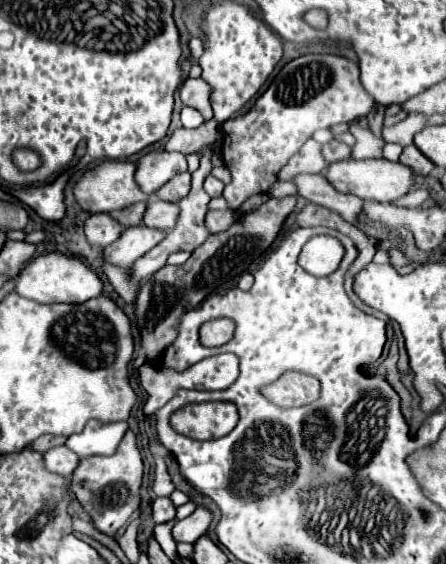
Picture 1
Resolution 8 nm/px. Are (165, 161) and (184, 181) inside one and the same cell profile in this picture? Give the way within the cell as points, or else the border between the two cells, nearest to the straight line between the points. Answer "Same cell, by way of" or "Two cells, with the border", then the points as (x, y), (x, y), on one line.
Two cells, with the border (153, 196), (169, 180), (188, 171)

